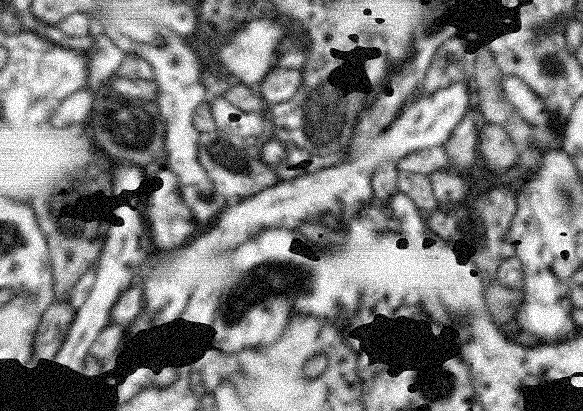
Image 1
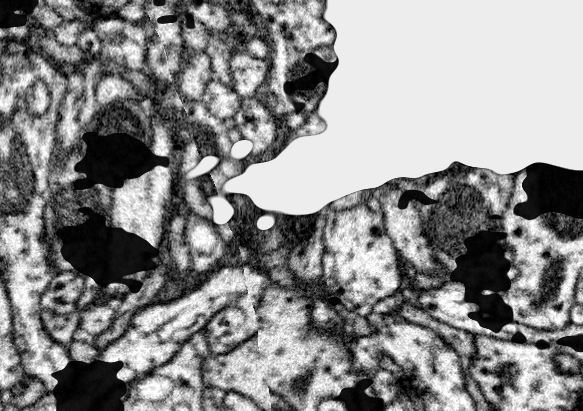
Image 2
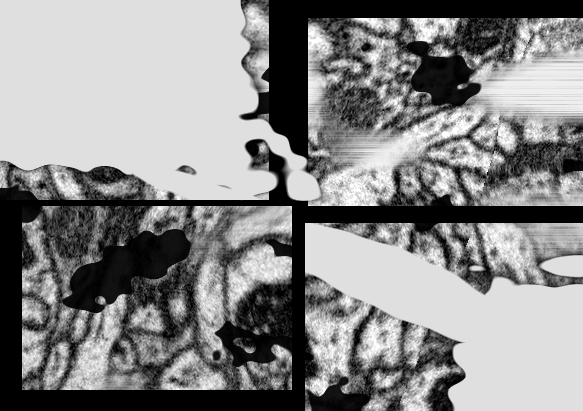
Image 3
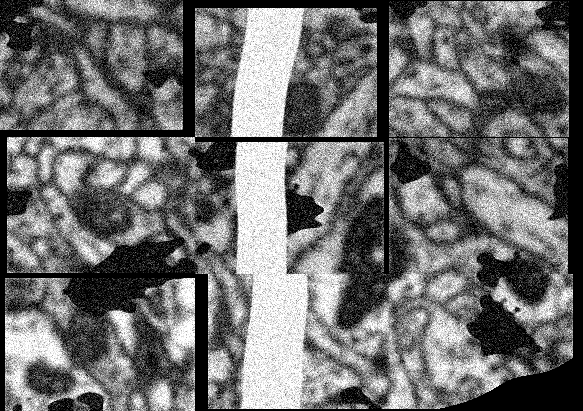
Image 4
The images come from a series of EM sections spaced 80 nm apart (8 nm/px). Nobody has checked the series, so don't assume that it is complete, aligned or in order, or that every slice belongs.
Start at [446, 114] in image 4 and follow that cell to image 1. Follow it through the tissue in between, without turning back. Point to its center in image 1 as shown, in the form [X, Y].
[448, 189]

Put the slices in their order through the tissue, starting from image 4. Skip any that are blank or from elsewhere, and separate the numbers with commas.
4, 3, 1, 2

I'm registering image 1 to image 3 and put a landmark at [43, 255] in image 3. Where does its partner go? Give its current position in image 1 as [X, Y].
[44, 241]

